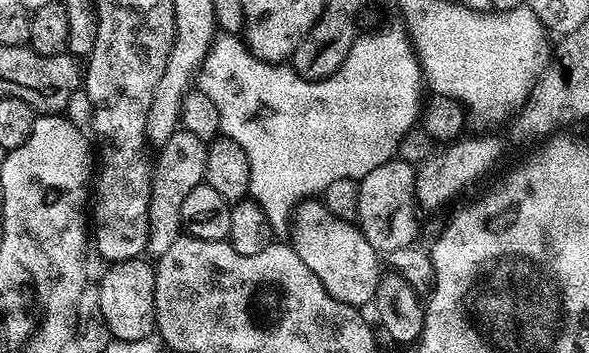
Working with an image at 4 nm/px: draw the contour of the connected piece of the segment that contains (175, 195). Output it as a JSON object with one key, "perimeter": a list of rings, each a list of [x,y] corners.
{"perimeter":[[[181,127],[174,135],[170,135],[170,139],[166,139],[159,149],[160,154],[157,152],[154,157],[147,248],[147,252],[153,253],[151,256],[156,259],[166,255],[168,248],[173,243],[178,243],[182,236],[182,203],[186,195],[190,195],[190,191],[194,191],[194,187],[198,187],[204,181],[208,145],[187,127]]]}

